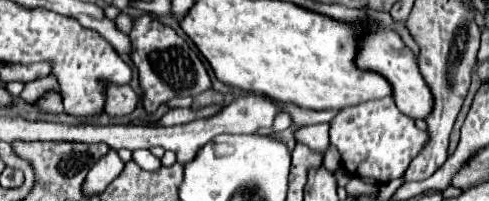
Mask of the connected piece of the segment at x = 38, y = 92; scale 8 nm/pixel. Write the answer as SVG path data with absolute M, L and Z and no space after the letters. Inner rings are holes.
M46 76L46 78L42 78L42 80L34 80L34 82L30 82L30 84L26 84L26 88L24 88L24 92L20 94L26 102L30 102L30 104L34 104L34 102L38 102L46 92L56 92L56 94L60 94L60 86L58 86L58 80L56 80L56 76Z

